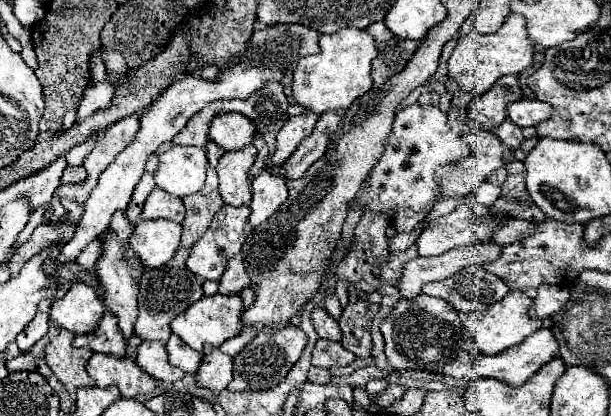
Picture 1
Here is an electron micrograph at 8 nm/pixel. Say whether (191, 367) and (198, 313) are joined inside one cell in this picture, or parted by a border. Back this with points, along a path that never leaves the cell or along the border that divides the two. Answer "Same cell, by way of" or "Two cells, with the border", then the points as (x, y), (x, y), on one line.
Two cells, with the border (171, 334), (177, 335), (194, 351), (203, 354)

